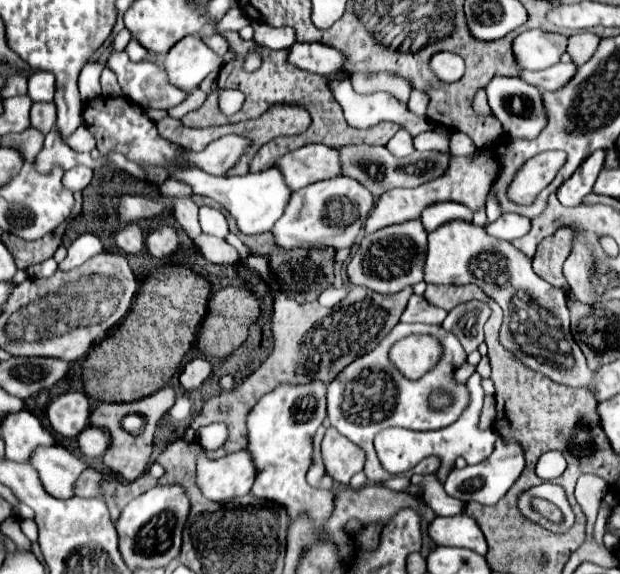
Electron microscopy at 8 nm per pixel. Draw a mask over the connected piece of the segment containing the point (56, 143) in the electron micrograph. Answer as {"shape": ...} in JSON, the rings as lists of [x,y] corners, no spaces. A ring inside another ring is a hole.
{"shape":[[[53,127],[47,135],[45,135],[45,147],[37,157],[37,169],[39,171],[51,171],[51,167],[61,165],[65,171],[75,167],[75,165],[89,165],[91,169],[99,169],[99,167],[109,167],[109,163],[101,157],[101,159],[93,159],[87,153],[75,153],[59,135],[59,131]]]}

